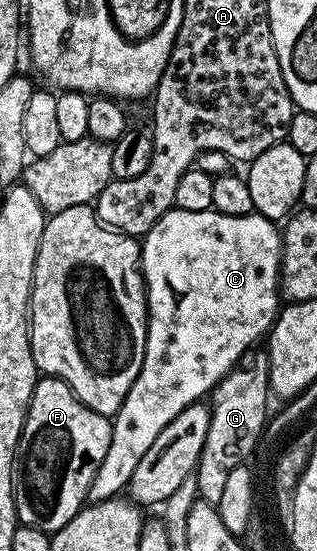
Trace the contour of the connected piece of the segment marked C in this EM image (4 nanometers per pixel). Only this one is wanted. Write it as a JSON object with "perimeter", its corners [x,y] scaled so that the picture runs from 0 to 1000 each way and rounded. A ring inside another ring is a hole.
{"perimeter":[[[549,377],[524,385],[451,426],[438,445],[445,450],[445,499],[457,505],[457,559],[464,564],[457,644],[426,697],[413,697],[375,748],[353,753],[350,806],[338,813],[338,828],[325,828],[325,842],[312,842],[312,857],[300,857],[300,871],[287,871],[278,900],[284,913],[334,911],[344,904],[372,902],[404,884],[413,864],[426,857],[426,842],[438,842],[438,835],[451,835],[451,826],[464,822],[464,813],[476,813],[489,791],[502,791],[502,784],[514,784],[514,777],[527,777],[527,770],[539,770],[539,762],[552,762],[552,755],[565,748],[587,744],[609,730],[637,728],[685,699],[685,691],[751,662],[776,639],[801,633],[820,623],[811,621],[820,613],[826,619],[845,608],[849,601],[861,597],[861,584],[880,568],[874,548],[880,550],[886,515],[886,417],[864,397],[839,396],[833,388],[801,385],[779,392],[716,392],[678,379],[640,385],[590,385]]]}

